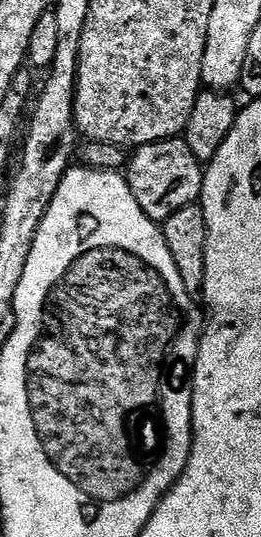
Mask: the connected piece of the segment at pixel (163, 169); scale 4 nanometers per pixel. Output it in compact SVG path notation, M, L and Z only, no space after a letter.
M181 137L136 148L128 156L123 174L129 182L131 193L135 193L135 201L139 201L139 209L143 209L143 213L147 213L147 217L151 217L158 225L164 224L171 213L179 213L179 209L197 203L205 180L203 164L195 157L195 153L191 153Z

